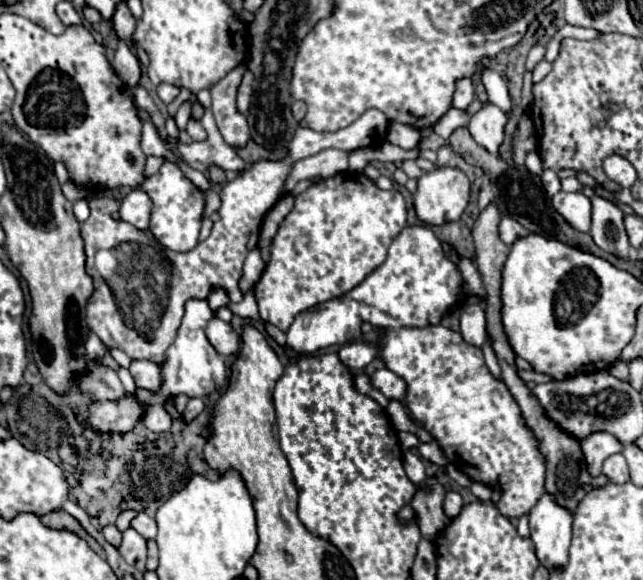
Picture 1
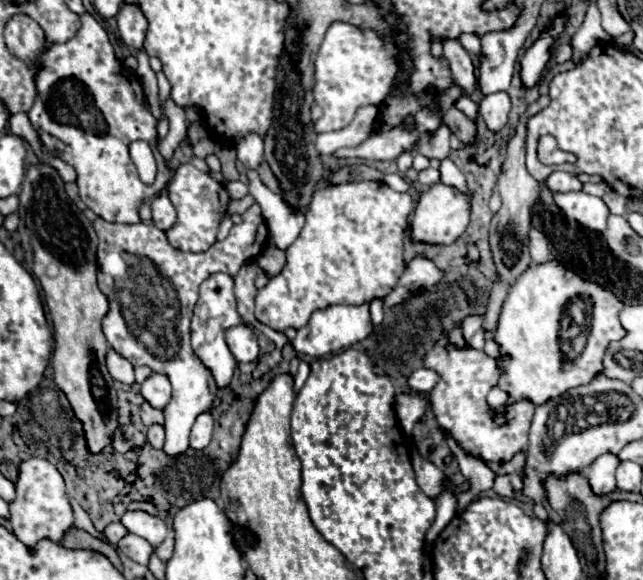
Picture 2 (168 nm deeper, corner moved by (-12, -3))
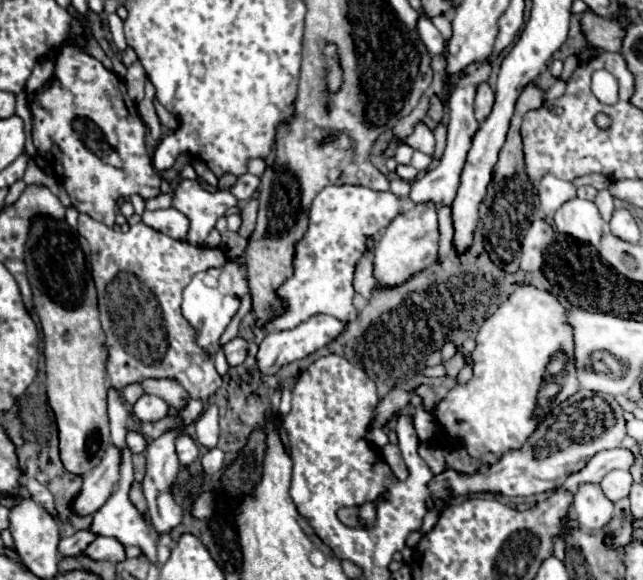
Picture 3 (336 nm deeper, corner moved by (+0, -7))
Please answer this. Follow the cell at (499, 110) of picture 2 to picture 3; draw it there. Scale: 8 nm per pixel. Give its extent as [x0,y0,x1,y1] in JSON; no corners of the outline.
[474,83,494,123]

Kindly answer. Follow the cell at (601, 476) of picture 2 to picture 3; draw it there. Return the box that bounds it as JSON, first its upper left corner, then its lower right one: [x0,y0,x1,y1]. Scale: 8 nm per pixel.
[574,485,614,533]

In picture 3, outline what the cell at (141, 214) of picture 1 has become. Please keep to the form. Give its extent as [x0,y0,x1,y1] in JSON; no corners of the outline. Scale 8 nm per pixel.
[142,207,188,241]

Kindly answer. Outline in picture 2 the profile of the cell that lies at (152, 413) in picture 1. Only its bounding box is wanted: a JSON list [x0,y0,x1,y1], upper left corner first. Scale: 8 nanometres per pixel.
[148,425,164,447]

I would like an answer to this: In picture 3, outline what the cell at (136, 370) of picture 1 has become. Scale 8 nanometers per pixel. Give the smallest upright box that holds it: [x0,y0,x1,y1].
[134,395,170,421]

